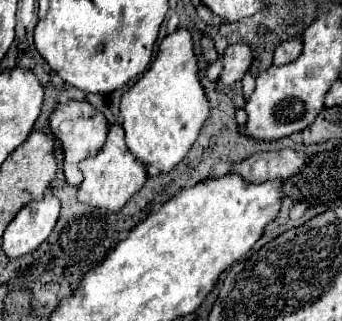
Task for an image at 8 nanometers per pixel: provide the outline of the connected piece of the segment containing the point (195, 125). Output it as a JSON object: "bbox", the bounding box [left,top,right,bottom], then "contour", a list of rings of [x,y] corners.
{"bbox":[121,29,209,171],"contour":[[[177,29],[161,41],[151,69],[123,93],[121,125],[125,129],[125,143],[145,165],[153,165],[159,171],[171,171],[195,143],[209,117],[209,101],[197,73],[199,59],[195,55],[193,37],[189,29]]]}

